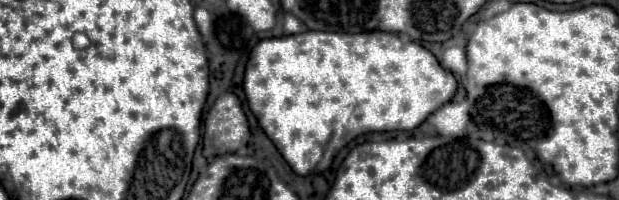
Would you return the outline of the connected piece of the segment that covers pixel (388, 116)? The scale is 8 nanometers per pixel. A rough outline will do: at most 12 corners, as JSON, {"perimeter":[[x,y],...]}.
{"perimeter":[[399,33],[263,39],[243,89],[297,175],[457,79]]}

